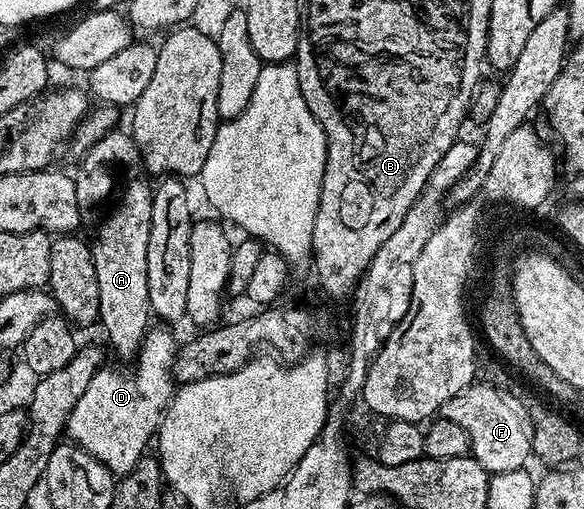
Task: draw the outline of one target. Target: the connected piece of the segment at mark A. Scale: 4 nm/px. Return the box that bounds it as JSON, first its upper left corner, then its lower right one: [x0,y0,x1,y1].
[75,130,153,357]

